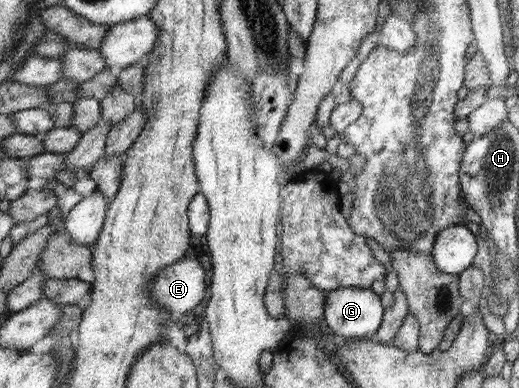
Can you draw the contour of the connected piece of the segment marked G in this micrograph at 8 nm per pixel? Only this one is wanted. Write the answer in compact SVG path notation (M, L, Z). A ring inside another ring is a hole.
M361 287L331 291L325 302L327 328L346 340L372 339L383 323L384 313L381 296Z

